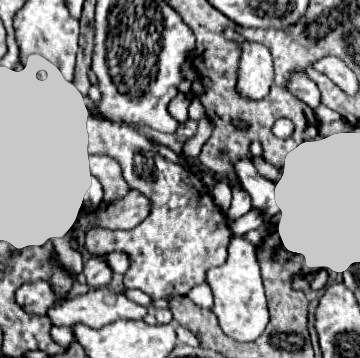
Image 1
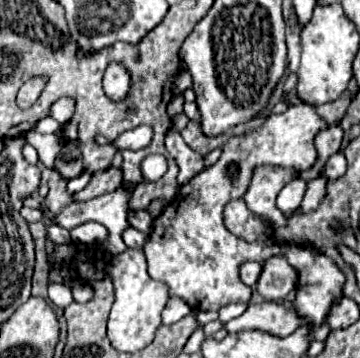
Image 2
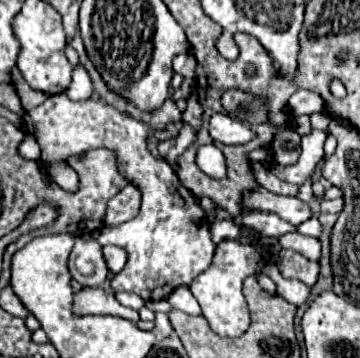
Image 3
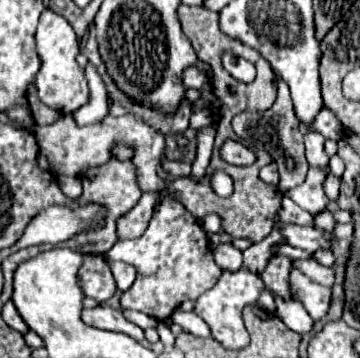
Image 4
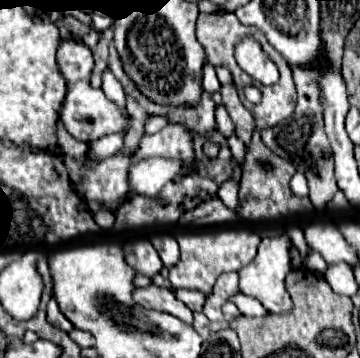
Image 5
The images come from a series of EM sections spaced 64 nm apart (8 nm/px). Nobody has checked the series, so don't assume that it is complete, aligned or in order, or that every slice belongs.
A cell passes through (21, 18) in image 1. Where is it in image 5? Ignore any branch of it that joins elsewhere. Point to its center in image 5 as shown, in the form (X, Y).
(88, 115)

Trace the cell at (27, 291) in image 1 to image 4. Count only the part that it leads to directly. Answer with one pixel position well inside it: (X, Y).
(12, 317)

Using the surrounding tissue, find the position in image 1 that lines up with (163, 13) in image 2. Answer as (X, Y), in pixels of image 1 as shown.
(215, 1)

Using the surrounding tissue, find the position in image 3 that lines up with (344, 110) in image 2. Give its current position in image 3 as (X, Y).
(19, 96)

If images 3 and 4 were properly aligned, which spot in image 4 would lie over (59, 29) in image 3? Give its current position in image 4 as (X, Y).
(71, 45)

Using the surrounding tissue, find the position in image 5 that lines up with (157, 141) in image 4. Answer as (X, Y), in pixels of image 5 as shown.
(183, 158)

